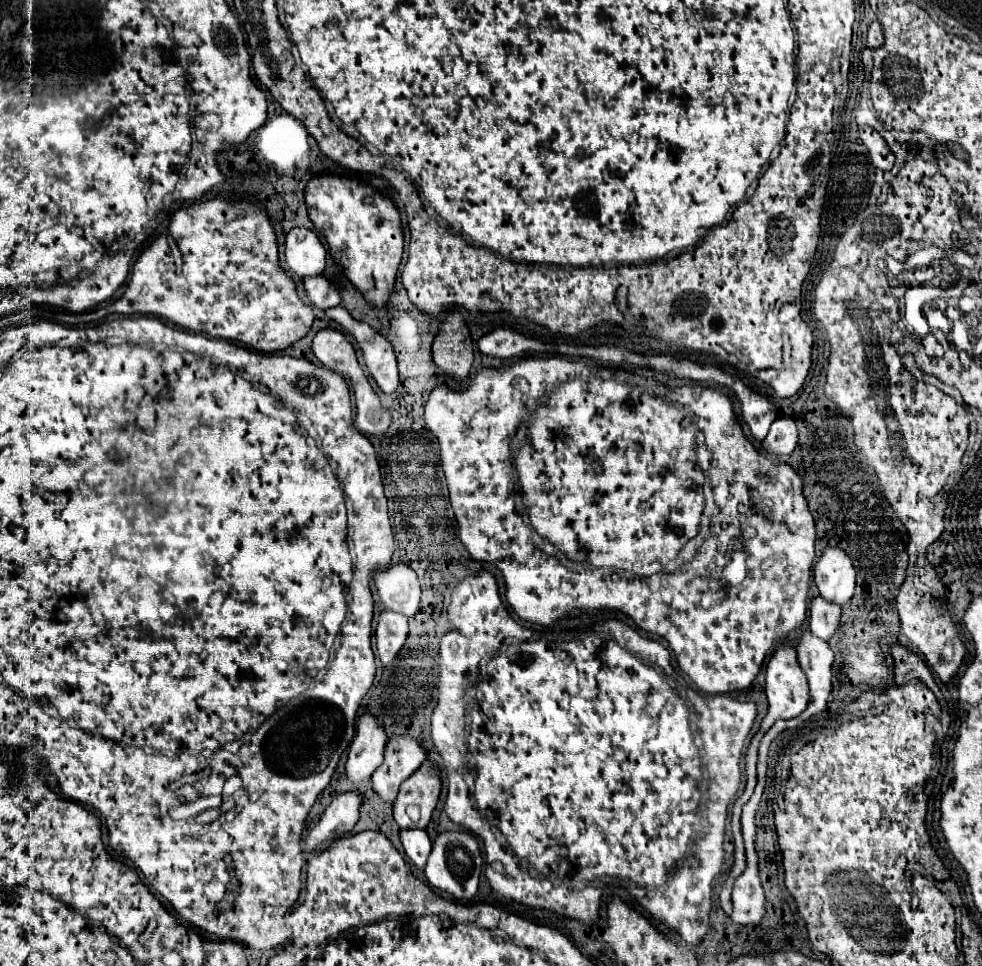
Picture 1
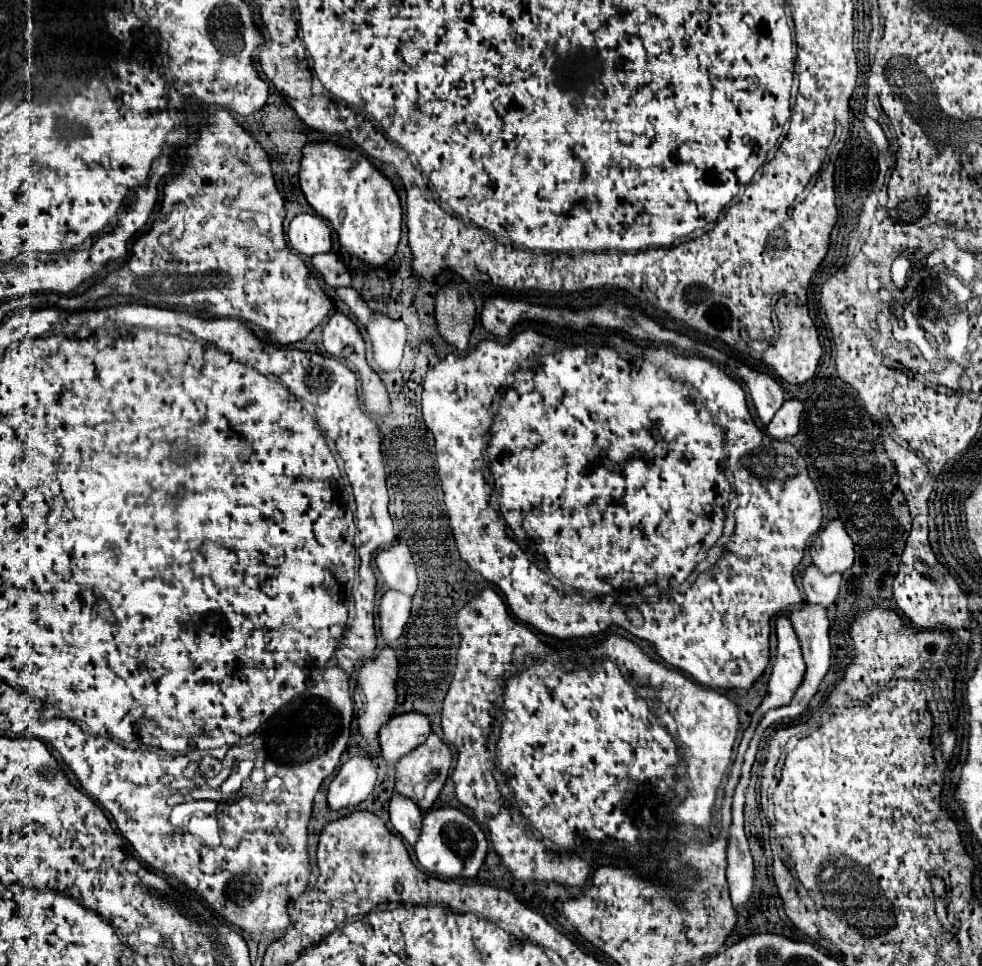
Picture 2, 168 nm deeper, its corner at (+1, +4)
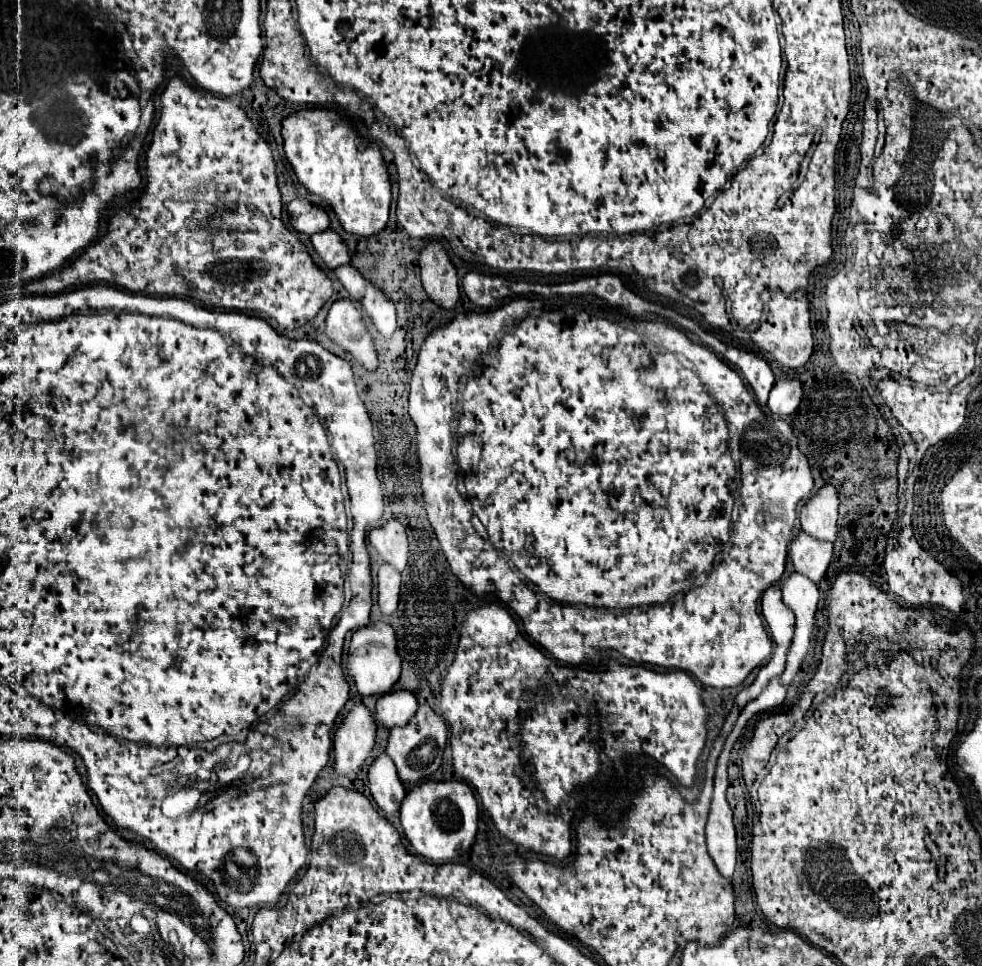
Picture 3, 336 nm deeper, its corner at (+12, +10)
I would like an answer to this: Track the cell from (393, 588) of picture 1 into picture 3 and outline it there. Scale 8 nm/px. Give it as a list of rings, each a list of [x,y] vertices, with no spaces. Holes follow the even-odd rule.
[[[390,518],[384,526],[370,530],[368,540],[384,562],[392,564],[400,572],[404,570],[408,560],[408,538],[406,528],[396,518]]]

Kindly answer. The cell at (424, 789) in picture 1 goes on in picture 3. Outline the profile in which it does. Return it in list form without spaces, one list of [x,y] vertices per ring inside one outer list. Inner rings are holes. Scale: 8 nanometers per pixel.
[[[420,704],[416,710],[416,716],[412,716],[412,720],[404,728],[390,730],[386,754],[394,760],[394,764],[398,768],[398,776],[402,782],[418,784],[420,780],[432,776],[436,772],[436,768],[440,766],[442,752],[446,748],[446,740],[448,740],[448,728],[444,724],[442,716],[436,714],[432,706]]]

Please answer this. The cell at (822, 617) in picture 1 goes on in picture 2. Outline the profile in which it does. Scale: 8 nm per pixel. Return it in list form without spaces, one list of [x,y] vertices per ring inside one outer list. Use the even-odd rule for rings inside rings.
[[[809,566],[805,570],[805,576],[803,576],[805,600],[813,606],[829,608],[839,594],[839,586],[841,586],[841,576],[839,574],[823,576],[823,574],[819,574],[819,570],[815,566]]]

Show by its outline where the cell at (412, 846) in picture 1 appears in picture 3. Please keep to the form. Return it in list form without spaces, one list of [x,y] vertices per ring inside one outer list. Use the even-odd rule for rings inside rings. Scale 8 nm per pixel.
[[[382,752],[368,766],[368,786],[370,786],[374,802],[378,804],[382,812],[394,814],[400,810],[406,788],[404,784],[400,784],[396,766],[392,764],[392,758],[386,752]]]

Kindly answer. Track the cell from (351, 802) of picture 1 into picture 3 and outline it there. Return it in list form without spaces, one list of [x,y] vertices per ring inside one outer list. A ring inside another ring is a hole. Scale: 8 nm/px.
[[[354,706],[336,728],[334,754],[338,774],[356,774],[372,752],[376,740],[376,720],[366,706]]]

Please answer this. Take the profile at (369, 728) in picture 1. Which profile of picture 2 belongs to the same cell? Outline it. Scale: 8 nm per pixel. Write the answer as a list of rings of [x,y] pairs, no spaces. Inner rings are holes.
[[[387,646],[381,648],[377,652],[377,656],[365,660],[363,668],[357,674],[357,692],[353,696],[355,700],[355,708],[357,708],[357,718],[359,718],[359,734],[363,736],[363,740],[371,742],[379,736],[381,726],[385,726],[395,710],[395,700],[397,700],[397,692],[395,692],[395,678],[397,678],[397,656],[395,652]]]

